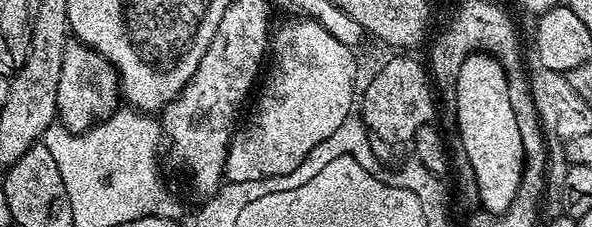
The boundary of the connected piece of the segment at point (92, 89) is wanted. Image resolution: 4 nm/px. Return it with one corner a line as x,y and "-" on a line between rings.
69,42
62,54
62,78
58,78
56,115
72,132
85,132
114,115
122,104
120,78
107,58
79,42

